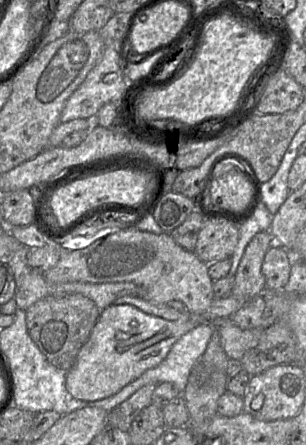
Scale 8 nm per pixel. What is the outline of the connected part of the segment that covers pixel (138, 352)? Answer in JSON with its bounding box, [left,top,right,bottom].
[66,295,245,401]

